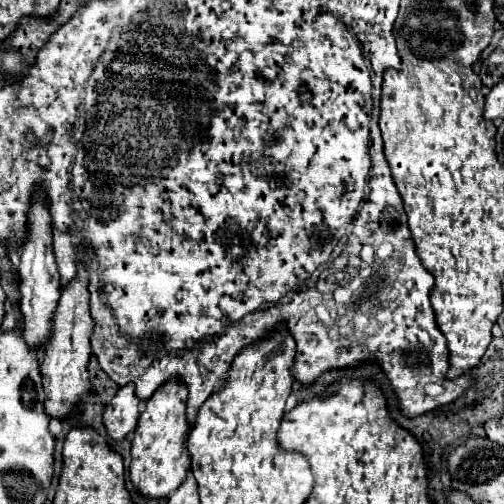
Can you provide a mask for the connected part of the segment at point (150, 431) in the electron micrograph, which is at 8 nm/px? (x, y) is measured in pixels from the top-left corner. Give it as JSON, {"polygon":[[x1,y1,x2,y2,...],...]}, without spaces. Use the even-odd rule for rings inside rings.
{"polygon":[[169,380,165,386,155,390,147,400,145,410,139,416,133,446,131,446,131,468,129,478,135,490,145,498,167,498,171,496,189,472,189,452,187,452,187,418,185,418,187,390,179,380]]}

